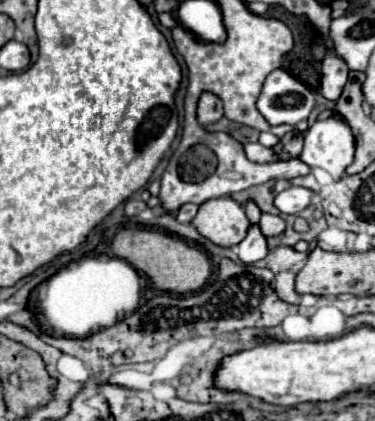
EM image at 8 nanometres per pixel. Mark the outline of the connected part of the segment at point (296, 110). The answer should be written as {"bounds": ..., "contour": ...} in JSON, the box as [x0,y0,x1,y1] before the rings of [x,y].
{"bounds":[256,69,314,125],"contour":[[[276,69],[266,77],[256,105],[270,125],[296,125],[314,109],[314,93],[284,69]]]}

